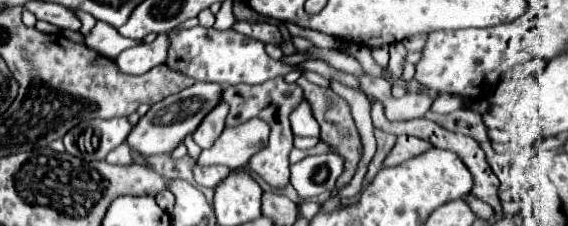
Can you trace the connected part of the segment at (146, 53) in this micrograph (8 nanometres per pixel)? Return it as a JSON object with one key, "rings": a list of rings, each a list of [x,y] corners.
{"rings":[[[160,34],[152,44],[142,44],[122,51],[116,58],[116,66],[124,74],[142,75],[156,64],[164,64],[170,50],[170,36]]]}

